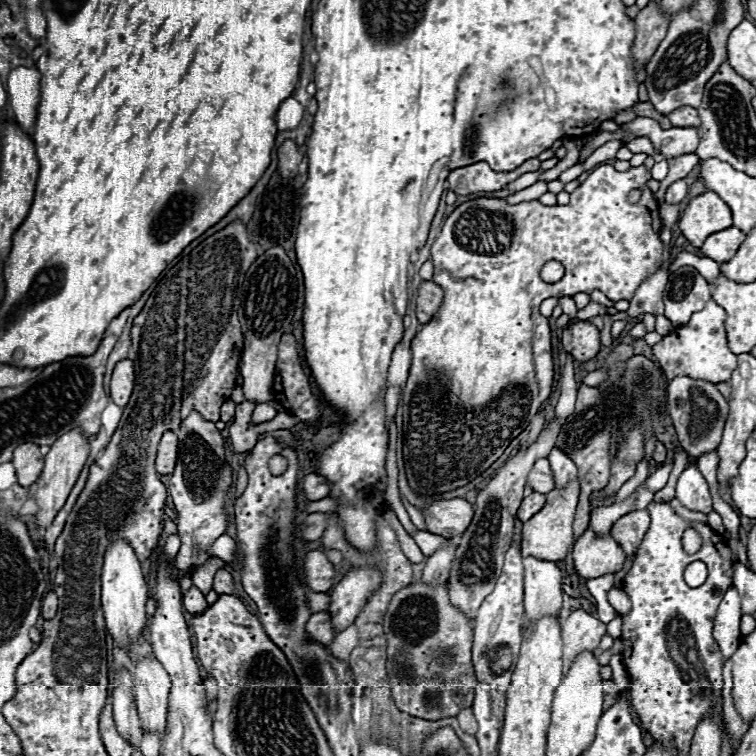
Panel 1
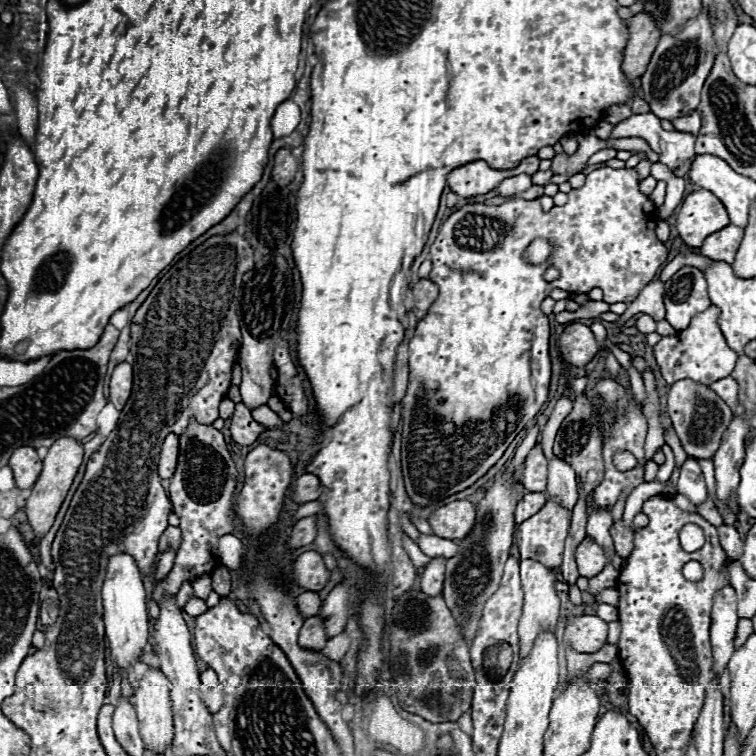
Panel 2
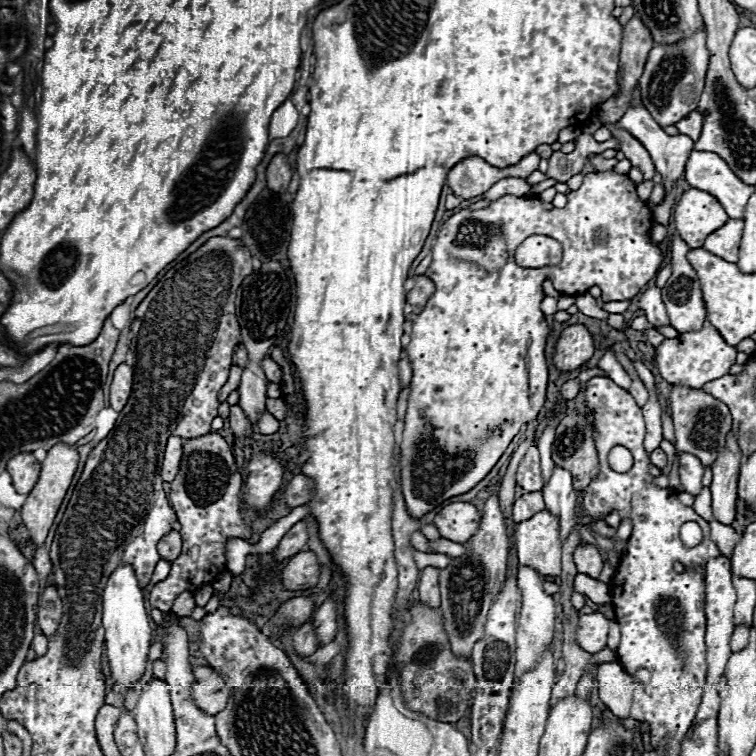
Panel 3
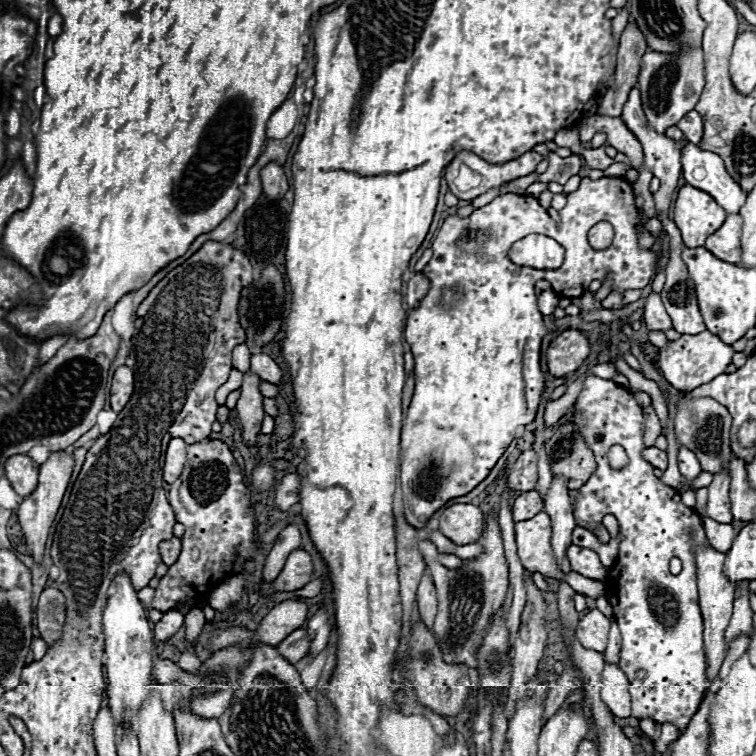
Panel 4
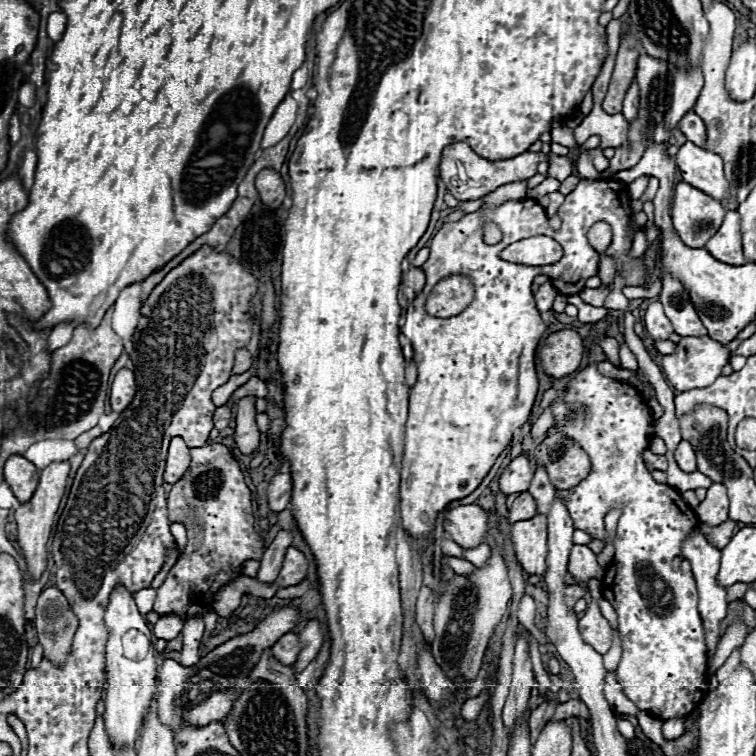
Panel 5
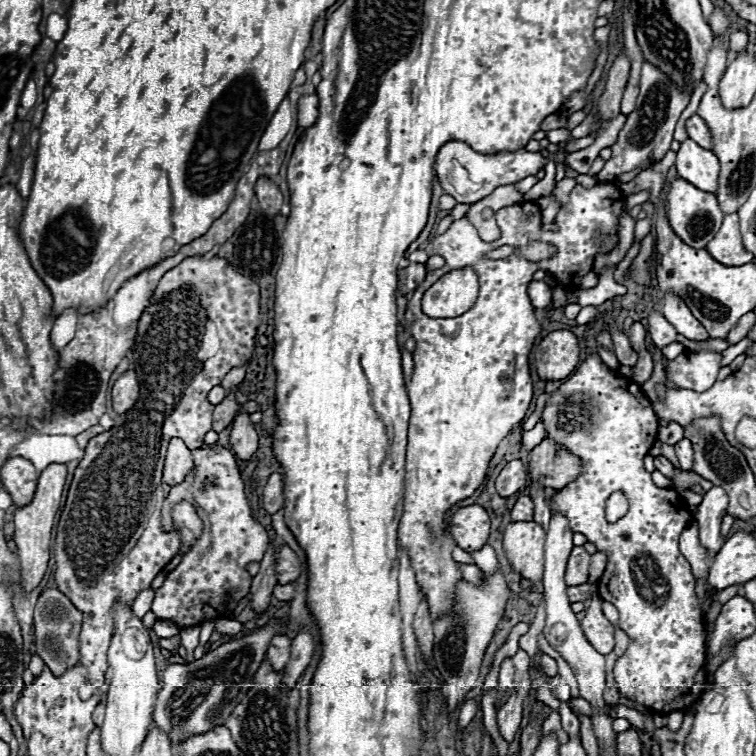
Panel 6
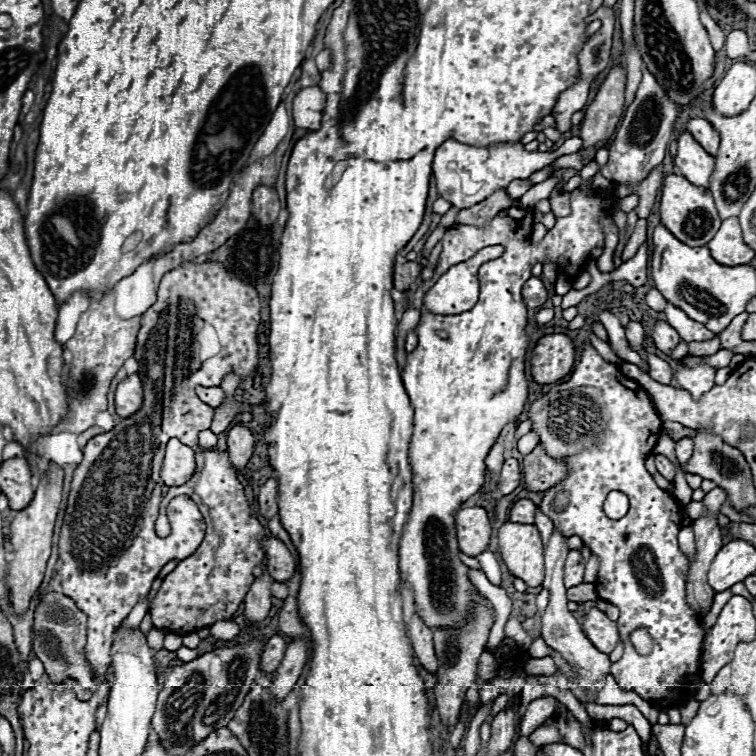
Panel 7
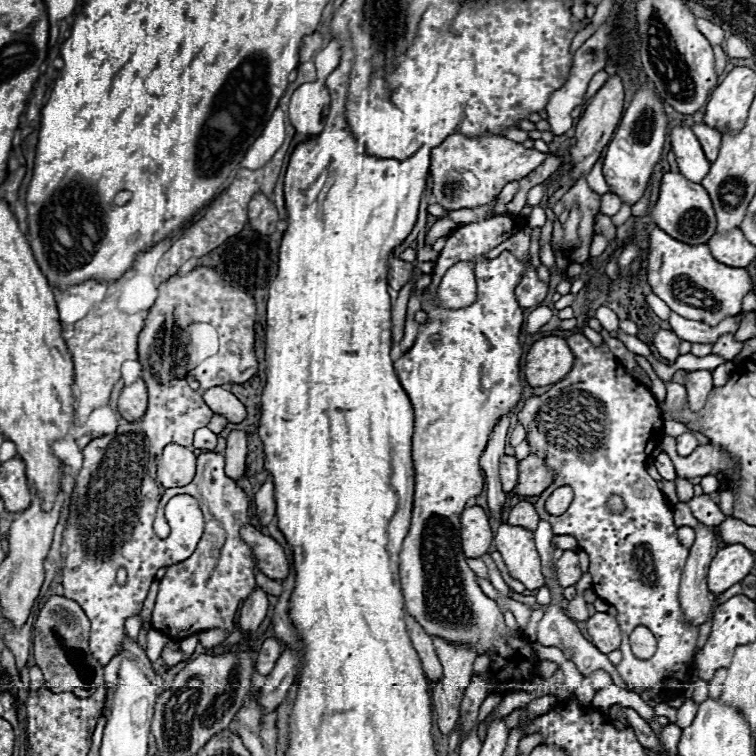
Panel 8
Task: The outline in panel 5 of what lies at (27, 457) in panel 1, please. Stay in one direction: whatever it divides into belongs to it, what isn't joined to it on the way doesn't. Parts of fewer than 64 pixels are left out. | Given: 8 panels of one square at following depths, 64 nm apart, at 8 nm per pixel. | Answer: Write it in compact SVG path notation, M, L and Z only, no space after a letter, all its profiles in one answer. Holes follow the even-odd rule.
M14 454L6 460L4 466L4 480L18 498L18 502L28 502L30 494L34 494L38 486L38 470L26 458Z

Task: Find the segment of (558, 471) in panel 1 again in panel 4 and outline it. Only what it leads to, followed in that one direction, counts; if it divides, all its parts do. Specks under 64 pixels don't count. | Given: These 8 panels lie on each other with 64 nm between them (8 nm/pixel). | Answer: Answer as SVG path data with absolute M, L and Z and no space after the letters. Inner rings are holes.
M554 478L552 488L544 500L544 512L550 516L550 522L552 522L550 542L552 542L556 564L560 568L566 556L566 550L570 546L572 530L576 528L576 522L572 516L572 498L570 498L570 490L566 488L564 478Z

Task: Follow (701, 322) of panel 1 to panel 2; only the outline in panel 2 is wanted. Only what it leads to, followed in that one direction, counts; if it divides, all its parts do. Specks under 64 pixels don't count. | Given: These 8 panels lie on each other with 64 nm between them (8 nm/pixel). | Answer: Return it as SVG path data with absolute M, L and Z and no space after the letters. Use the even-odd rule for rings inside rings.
M710 306L706 312L698 314L686 330L678 332L676 336L662 338L654 346L654 356L656 356L658 368L662 372L662 378L668 384L674 384L678 380L692 380L692 382L708 386L720 378L730 376L730 372L734 370L734 364L738 360L738 354L726 346L726 340L716 322L718 312L720 312L718 308Z

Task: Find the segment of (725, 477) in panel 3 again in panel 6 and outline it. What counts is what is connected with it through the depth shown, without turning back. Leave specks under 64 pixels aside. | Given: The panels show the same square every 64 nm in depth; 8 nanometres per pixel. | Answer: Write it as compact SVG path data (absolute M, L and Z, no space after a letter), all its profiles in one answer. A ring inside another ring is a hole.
M714 486L704 494L702 504L698 506L698 512L694 514L694 524L698 526L698 538L700 544L710 550L710 554L716 554L722 548L724 538L720 536L720 522L726 514L728 496L720 486Z

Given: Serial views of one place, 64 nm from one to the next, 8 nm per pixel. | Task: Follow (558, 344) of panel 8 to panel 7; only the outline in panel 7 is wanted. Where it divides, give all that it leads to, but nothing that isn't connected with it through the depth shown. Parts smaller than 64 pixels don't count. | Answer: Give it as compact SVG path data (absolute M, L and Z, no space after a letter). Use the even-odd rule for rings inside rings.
M548 334L540 338L532 350L530 372L534 382L552 384L564 378L574 366L572 338L566 334Z

